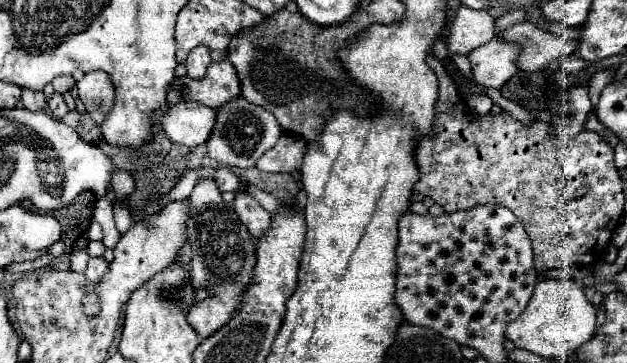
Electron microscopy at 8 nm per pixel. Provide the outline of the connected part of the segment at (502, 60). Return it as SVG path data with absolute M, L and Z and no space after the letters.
M499 39L487 41L469 55L473 79L483 87L499 89L519 71L519 67L515 67L515 55L519 55L519 51L515 51L513 43L499 43Z

